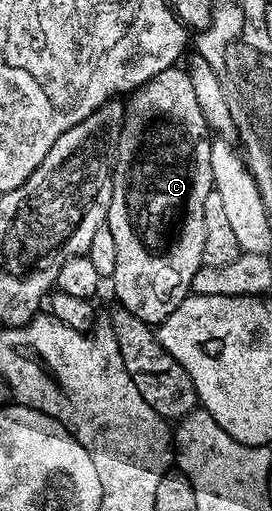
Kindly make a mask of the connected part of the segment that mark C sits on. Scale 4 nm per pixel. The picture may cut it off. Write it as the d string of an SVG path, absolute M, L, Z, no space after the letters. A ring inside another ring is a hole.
M173 67L154 75L127 98L124 126L112 171L112 198L107 225L114 235L117 260L110 285L116 292L119 308L138 315L156 327L168 318L192 293L194 275L204 264L202 247L206 243L206 195L214 192L210 171L213 140L208 137L204 109L196 94L192 77L181 67Z

